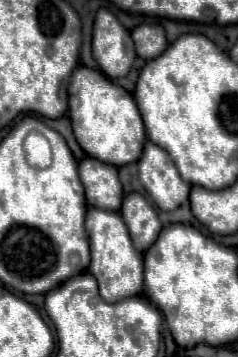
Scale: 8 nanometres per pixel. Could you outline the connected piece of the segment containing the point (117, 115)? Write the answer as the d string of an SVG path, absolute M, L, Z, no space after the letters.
M78 66L68 84L68 108L74 136L88 156L112 166L124 166L140 158L146 132L132 96L122 86L110 82L98 70Z

